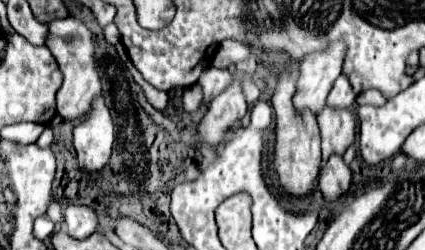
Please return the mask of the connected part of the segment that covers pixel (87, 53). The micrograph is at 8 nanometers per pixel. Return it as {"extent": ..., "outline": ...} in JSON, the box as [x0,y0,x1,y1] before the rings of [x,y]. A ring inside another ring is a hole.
{"extent":[46,16,100,118],"outline":[[[68,16],[64,20],[50,20],[48,24],[48,36],[46,46],[54,54],[58,68],[64,76],[64,82],[56,94],[56,108],[62,118],[84,118],[90,108],[92,96],[100,94],[100,76],[94,62],[94,36],[88,30],[88,26],[74,16]]]}

